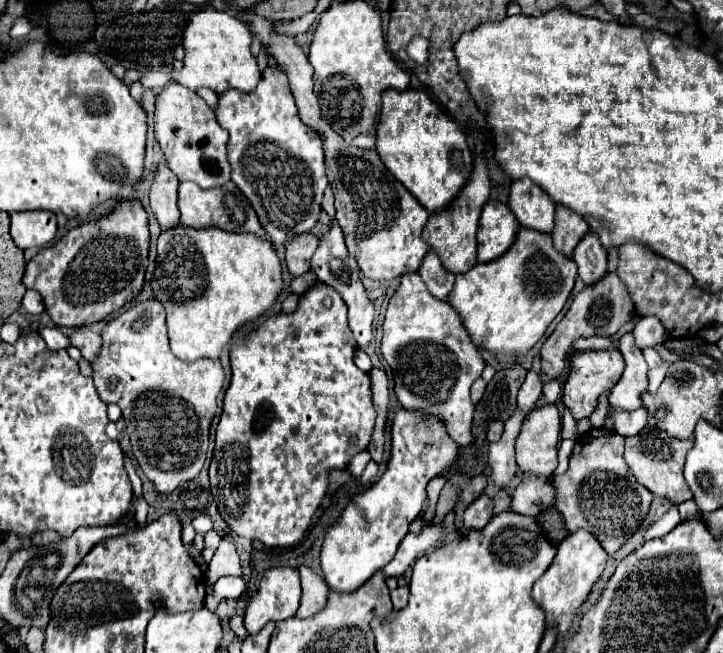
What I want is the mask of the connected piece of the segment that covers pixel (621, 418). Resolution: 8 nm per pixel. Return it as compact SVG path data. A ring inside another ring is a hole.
M640 407L630 413L614 413L614 431L622 437L636 435L646 427L646 419L648 419L646 407Z

